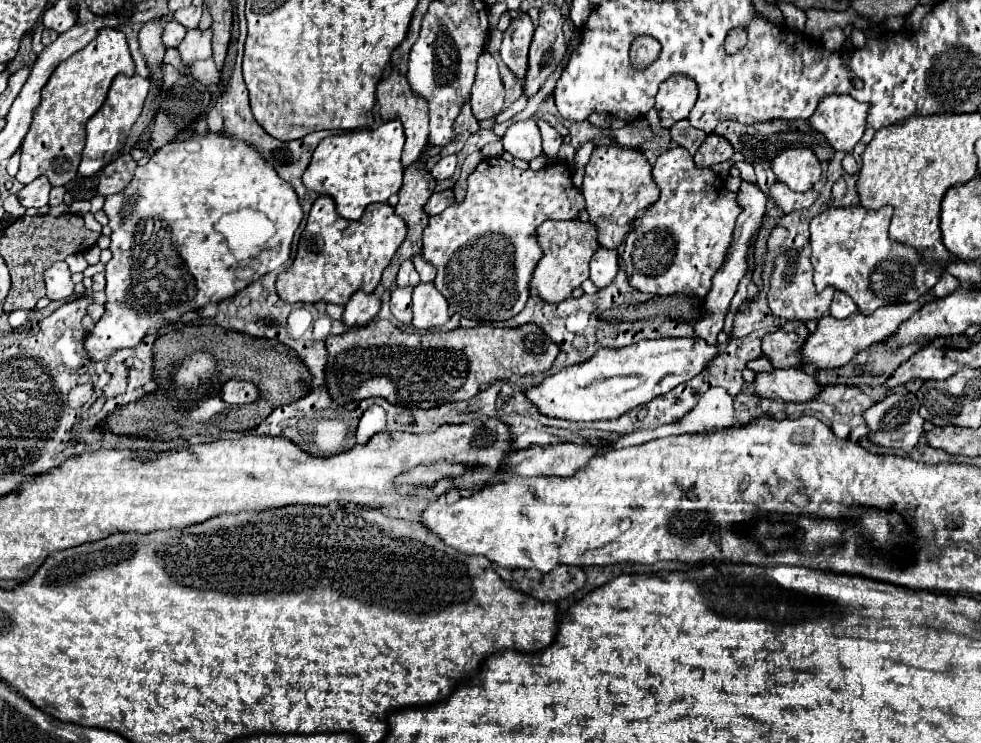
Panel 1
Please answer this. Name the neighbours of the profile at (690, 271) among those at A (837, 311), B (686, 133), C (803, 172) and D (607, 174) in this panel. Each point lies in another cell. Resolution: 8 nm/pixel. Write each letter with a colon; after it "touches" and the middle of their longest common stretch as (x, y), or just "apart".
A: apart
B: touches (686, 149)
C: apart
D: touches (648, 206)

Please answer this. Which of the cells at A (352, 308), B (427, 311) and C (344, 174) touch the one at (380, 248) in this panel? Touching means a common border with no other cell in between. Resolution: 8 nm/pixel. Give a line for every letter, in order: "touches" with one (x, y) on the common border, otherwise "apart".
A: touches (359, 291)
B: apart
C: touches (343, 216)

